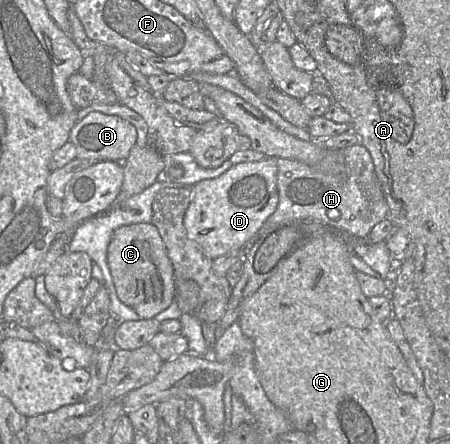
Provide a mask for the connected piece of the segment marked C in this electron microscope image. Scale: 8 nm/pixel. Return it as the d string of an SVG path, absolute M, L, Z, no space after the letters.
M152 222L118 228L108 245L107 259L118 298L140 318L154 318L175 299L173 266L159 231Z

